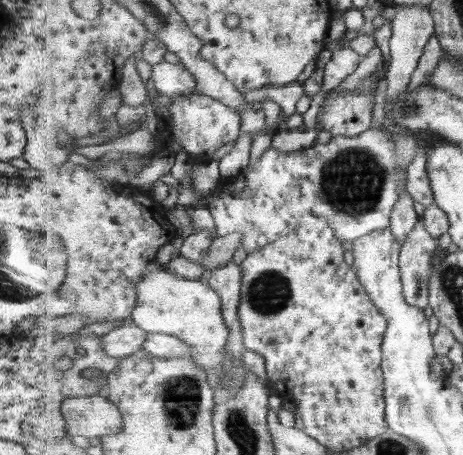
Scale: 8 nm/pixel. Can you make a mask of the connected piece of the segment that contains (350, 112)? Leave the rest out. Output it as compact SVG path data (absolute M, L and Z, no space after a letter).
M378 72L367 75L353 93L337 99L325 95L317 115L325 131L333 136L354 137L371 128Z

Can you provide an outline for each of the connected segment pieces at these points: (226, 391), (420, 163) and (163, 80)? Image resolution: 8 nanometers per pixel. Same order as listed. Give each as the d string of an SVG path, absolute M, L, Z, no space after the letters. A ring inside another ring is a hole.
M161 264L151 269L145 277L137 284L138 305L135 306L132 320L139 325L142 330L149 333L163 333L175 336L180 340L184 340L189 346L189 358L195 364L201 365L208 374L210 386L213 386L213 400L215 404L221 404L232 399L239 392L239 388L243 386L245 380L245 370L243 369L242 360L234 358L229 350L230 327L226 325L225 316L222 312L222 298L218 291L213 290L208 284L203 284L199 280L189 280L187 277L171 272L166 266ZM216 384L220 384L222 388L216 390Z
M426 147L424 153L419 153L408 167L407 190L413 199L425 208L435 205L434 191L431 189L430 170L427 167L428 156Z
M163 61L155 64L150 76L161 97L191 95L192 92L197 92L196 76L182 62L173 64Z

